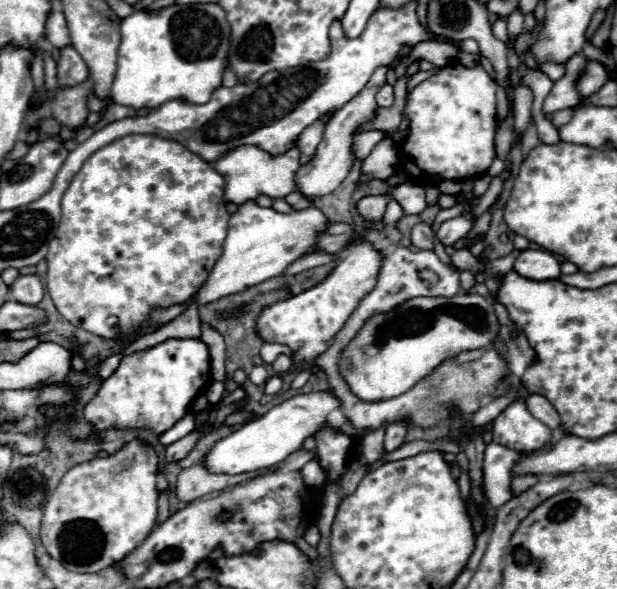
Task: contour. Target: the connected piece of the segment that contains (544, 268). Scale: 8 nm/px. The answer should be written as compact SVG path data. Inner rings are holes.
M522 250L516 256L514 270L530 280L556 280L560 278L560 262L546 250Z

